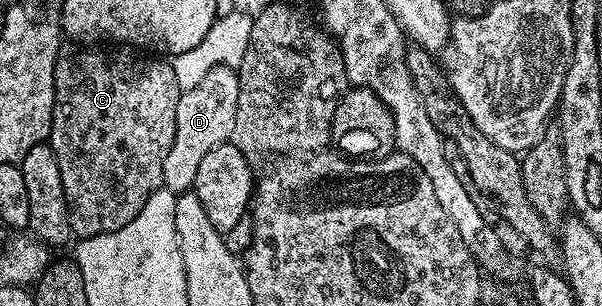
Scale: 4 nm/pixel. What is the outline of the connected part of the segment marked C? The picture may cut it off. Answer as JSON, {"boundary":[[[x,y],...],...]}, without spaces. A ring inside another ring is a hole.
{"boundary":[[[75,48],[72,54],[60,53],[55,65],[55,103],[53,104],[53,120],[51,121],[51,137],[49,144],[53,148],[53,156],[57,156],[57,168],[61,168],[61,188],[65,188],[65,200],[69,212],[71,233],[76,239],[101,236],[105,232],[113,232],[126,222],[132,222],[141,212],[145,200],[149,200],[152,192],[163,186],[163,169],[165,156],[169,156],[169,148],[173,144],[173,136],[177,128],[177,100],[181,93],[177,84],[174,65],[159,56],[143,56],[134,58],[131,54],[110,54],[107,48]]]}

